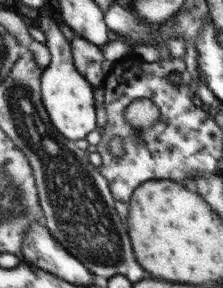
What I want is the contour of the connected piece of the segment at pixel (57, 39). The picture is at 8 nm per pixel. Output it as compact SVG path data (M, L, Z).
M43 16L38 19L39 29L47 38L47 48L51 53L51 62L44 68L41 78L44 106L50 115L51 122L63 138L76 141L85 138L91 130L95 130L95 103L93 102L93 89L85 77L77 72L72 57L72 46L65 39L58 24L52 17Z

